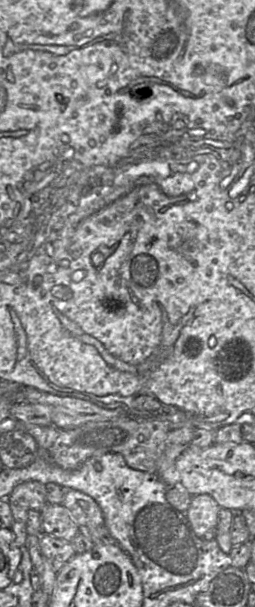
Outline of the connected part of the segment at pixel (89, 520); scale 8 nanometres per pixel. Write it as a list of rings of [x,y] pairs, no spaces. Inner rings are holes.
[[[63,489],[62,505],[69,511],[79,528],[95,528],[104,525],[102,510],[92,497],[74,489]]]

